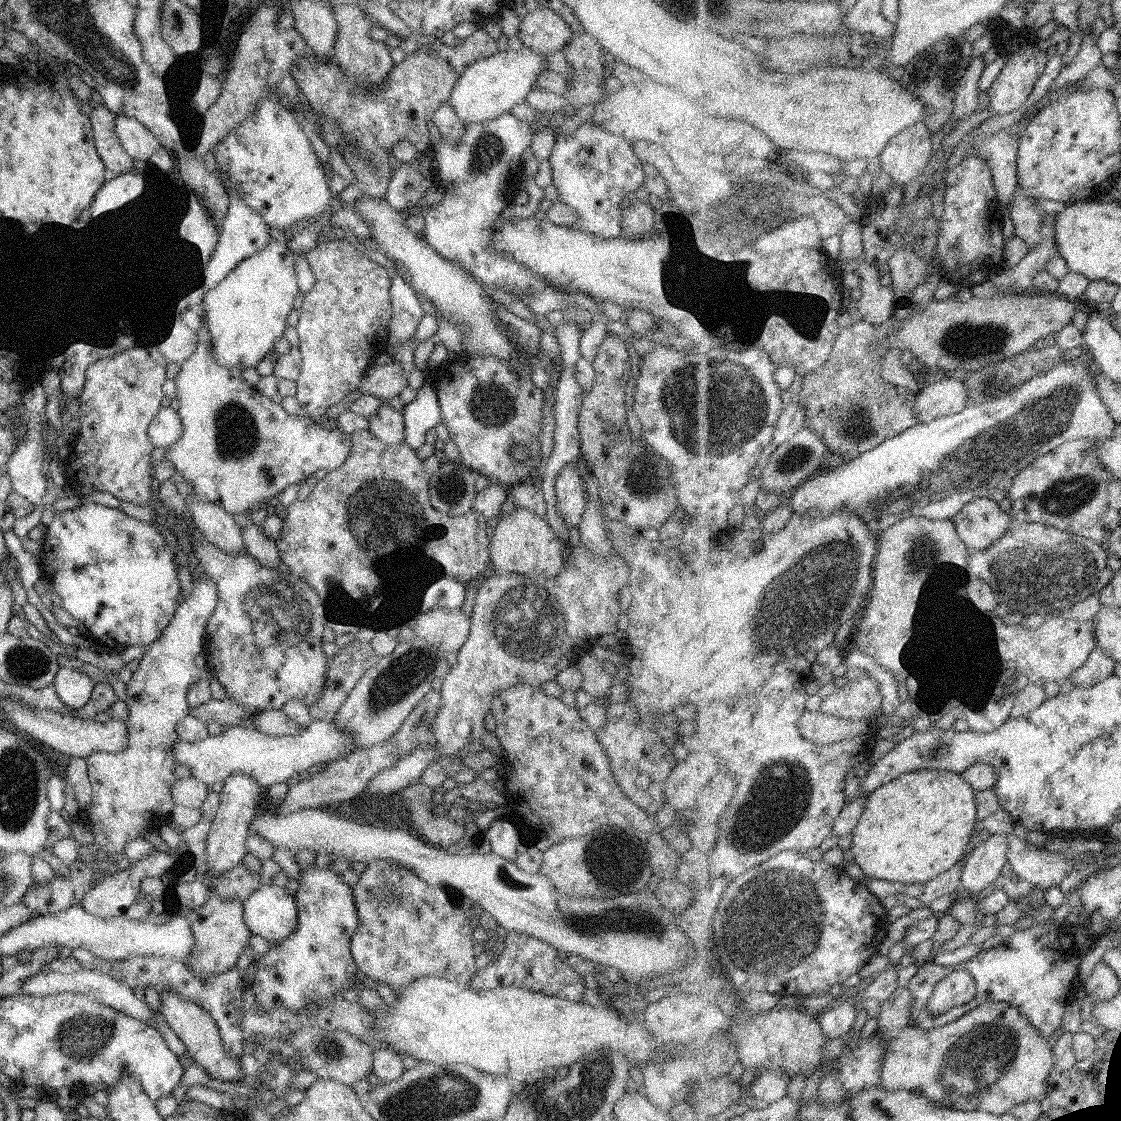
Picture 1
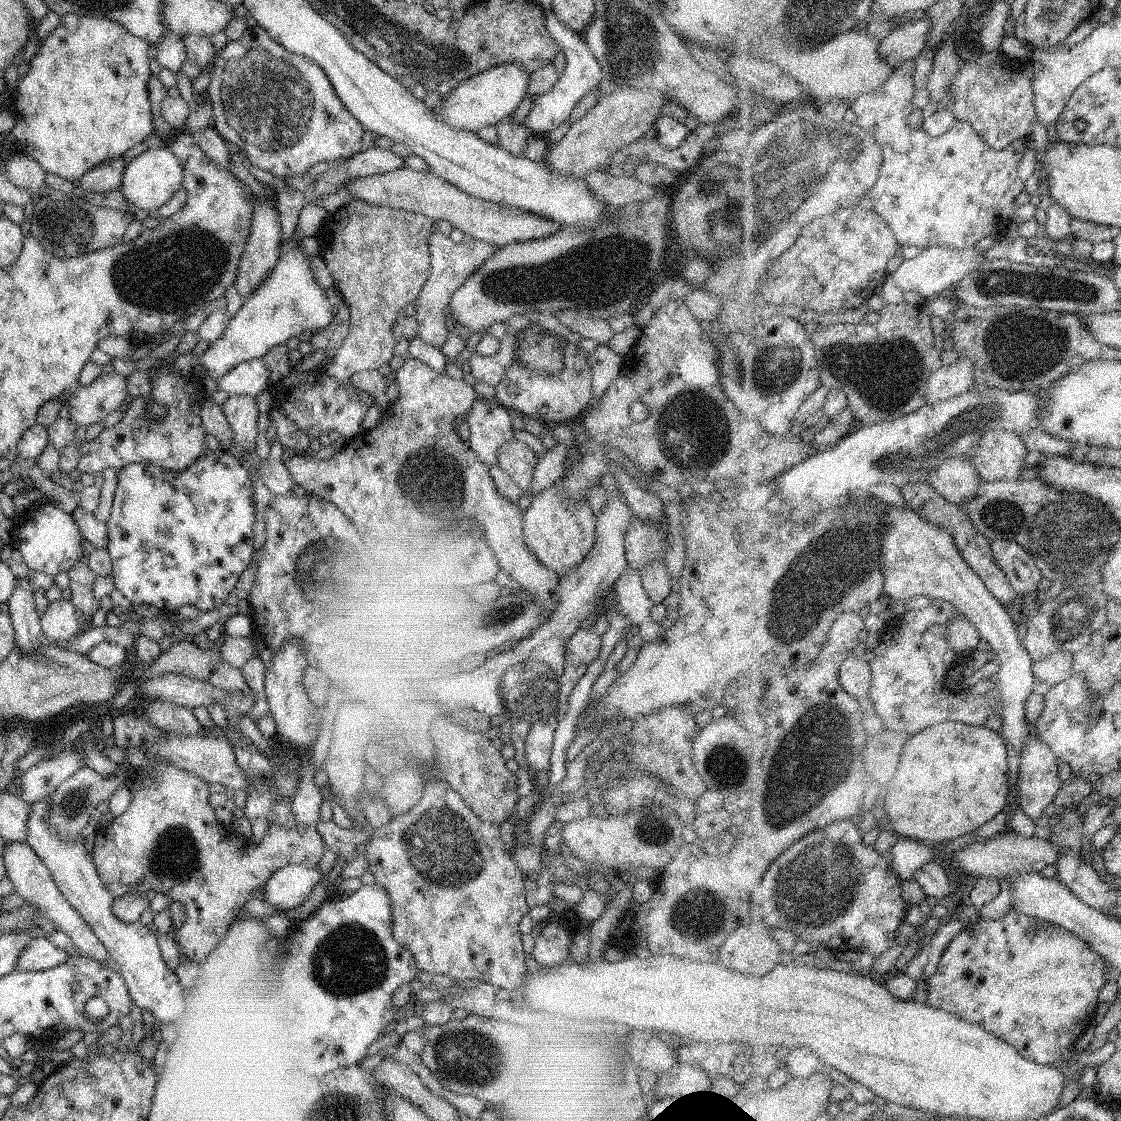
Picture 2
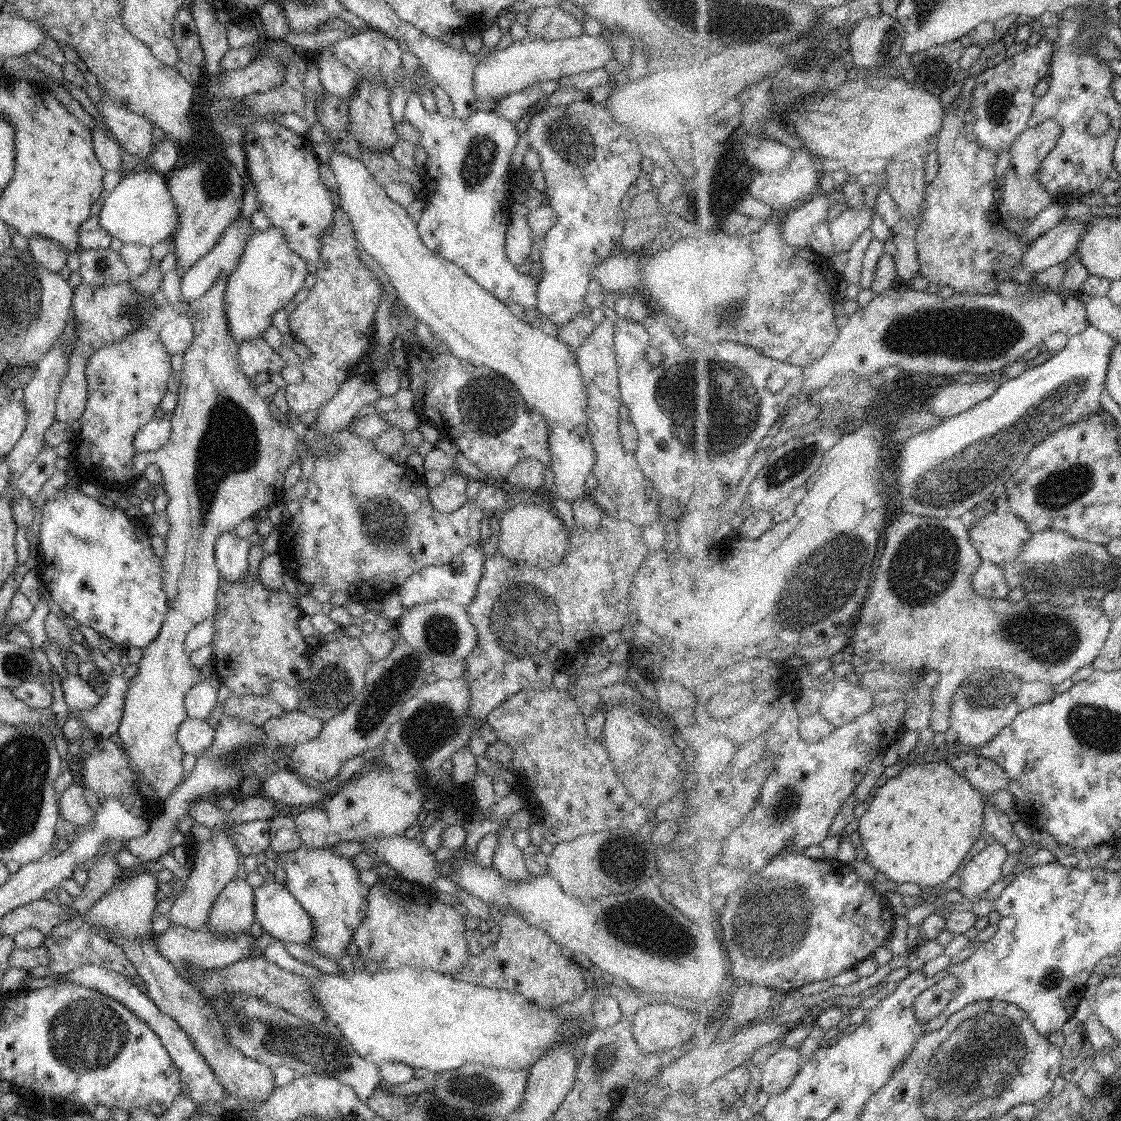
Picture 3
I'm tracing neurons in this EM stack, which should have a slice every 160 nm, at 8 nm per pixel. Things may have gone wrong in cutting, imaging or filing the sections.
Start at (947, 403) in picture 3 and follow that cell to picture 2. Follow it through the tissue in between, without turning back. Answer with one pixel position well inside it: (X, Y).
(950, 382)

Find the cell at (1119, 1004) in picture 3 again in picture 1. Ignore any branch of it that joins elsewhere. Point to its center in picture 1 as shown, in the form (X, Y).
(1102, 985)

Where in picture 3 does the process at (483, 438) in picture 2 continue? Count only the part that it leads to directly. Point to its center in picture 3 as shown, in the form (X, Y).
(449, 496)

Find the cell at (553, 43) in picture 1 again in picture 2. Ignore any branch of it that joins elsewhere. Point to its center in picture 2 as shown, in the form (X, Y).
(572, 1)

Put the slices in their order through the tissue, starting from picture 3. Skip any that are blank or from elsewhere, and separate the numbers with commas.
3, 1, 2

